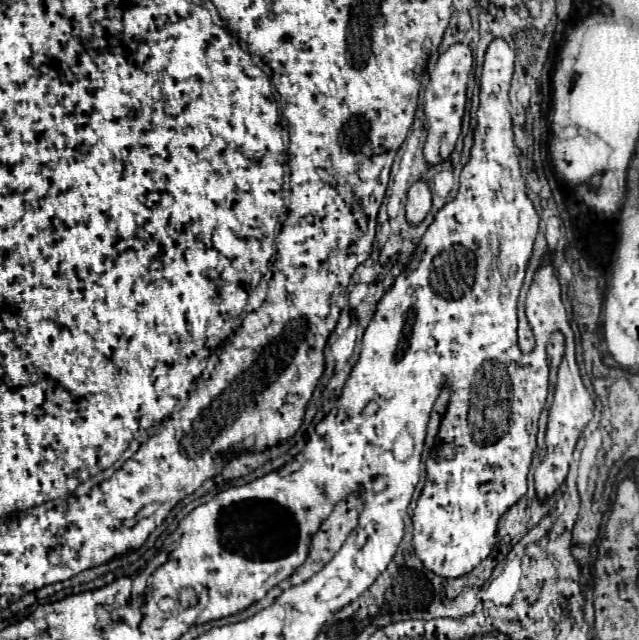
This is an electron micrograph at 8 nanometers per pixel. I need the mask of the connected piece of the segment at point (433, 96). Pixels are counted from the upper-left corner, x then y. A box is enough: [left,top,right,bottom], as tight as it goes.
[424,44,474,166]

